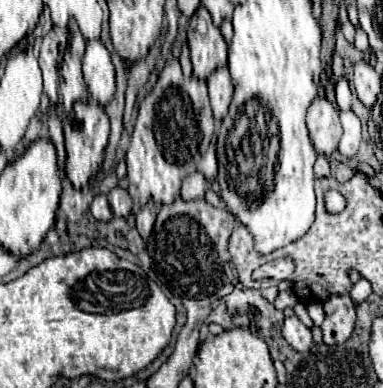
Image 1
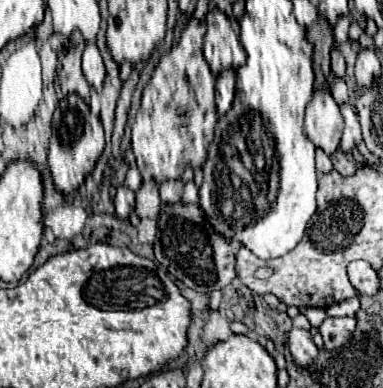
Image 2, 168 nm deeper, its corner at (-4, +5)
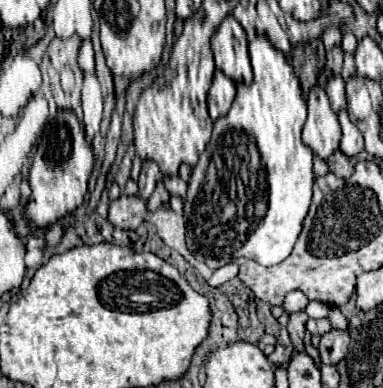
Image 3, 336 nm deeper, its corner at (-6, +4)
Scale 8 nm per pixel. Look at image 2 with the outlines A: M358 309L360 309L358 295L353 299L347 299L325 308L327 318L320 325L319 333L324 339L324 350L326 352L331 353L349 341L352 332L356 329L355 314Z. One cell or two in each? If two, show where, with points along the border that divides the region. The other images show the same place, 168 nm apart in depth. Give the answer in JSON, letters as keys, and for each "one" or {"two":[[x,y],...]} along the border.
{"A":{"two":[[327,316],[341,316],[354,316]]}}

